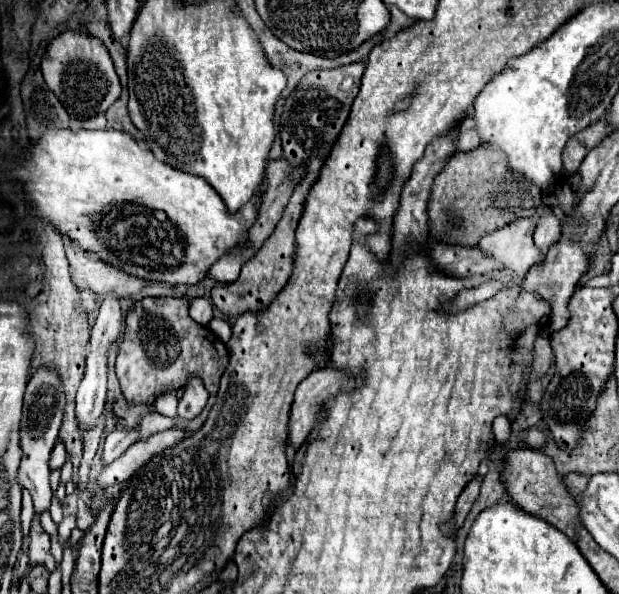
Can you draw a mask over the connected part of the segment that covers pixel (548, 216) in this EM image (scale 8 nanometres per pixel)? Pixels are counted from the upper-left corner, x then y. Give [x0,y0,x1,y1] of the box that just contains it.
[534,208,560,256]

